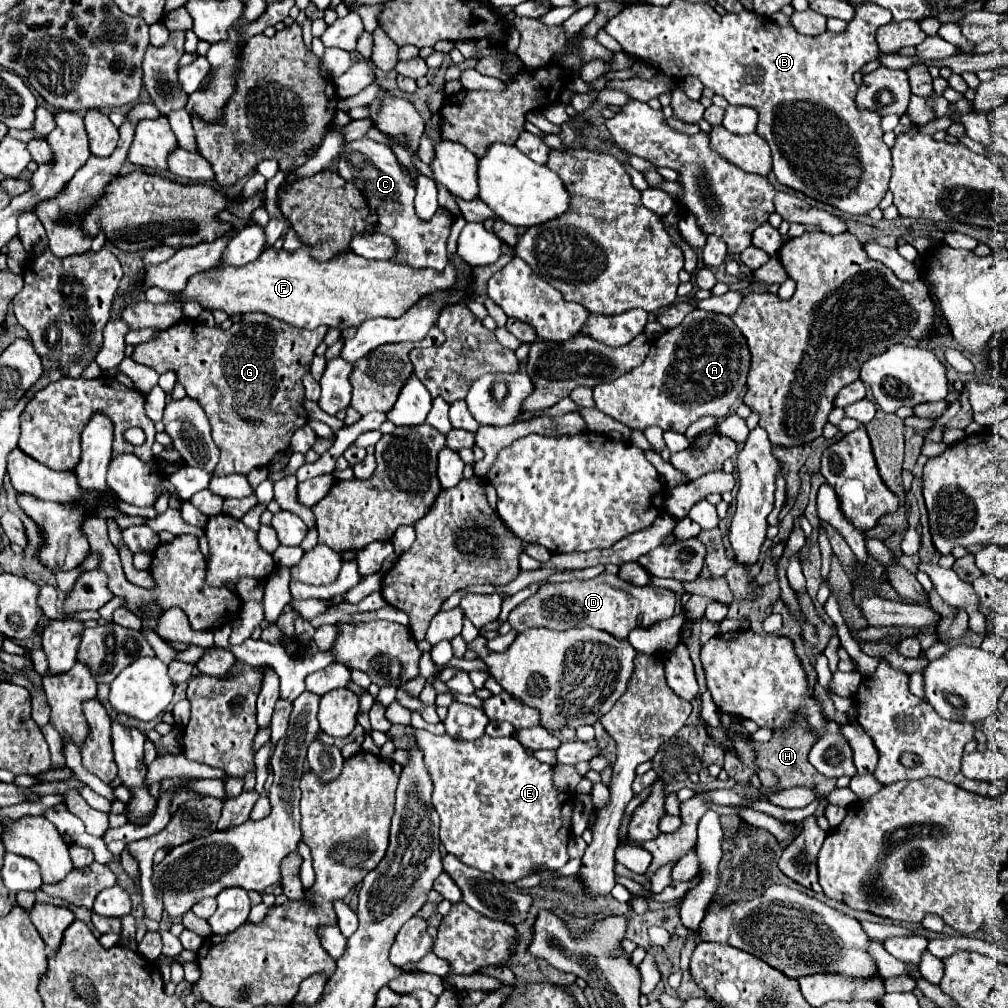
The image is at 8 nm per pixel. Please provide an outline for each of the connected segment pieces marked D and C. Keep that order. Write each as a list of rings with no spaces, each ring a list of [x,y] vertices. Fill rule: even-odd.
[[[600,573],[590,581],[568,581],[556,585],[542,585],[540,591],[520,603],[508,617],[508,623],[518,633],[534,627],[546,629],[570,629],[570,627],[596,627],[610,633],[616,639],[628,639],[628,633],[636,627],[648,629],[654,623],[670,619],[674,615],[676,597],[670,589],[662,587],[636,587],[622,581],[618,575]]]
[[[368,137],[356,139],[344,147],[344,155],[338,159],[338,173],[342,179],[354,183],[366,197],[370,209],[378,215],[376,233],[384,233],[396,241],[400,247],[392,261],[406,263],[412,267],[430,267],[442,271],[448,265],[446,239],[452,227],[452,215],[446,209],[438,209],[430,221],[420,221],[414,213],[416,189],[410,185],[408,173],[404,173],[394,157],[394,153]]]

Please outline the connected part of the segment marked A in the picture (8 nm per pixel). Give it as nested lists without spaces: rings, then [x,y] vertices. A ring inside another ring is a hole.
[[[696,309],[680,327],[668,329],[652,341],[644,363],[612,383],[594,389],[596,409],[628,425],[644,429],[658,425],[664,431],[684,433],[690,423],[704,415],[726,417],[746,387],[750,351],[744,335],[728,315]]]

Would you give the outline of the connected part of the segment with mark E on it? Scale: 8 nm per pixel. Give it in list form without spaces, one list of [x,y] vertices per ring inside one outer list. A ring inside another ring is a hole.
[[[392,725],[388,731],[390,739],[404,735],[412,735],[424,751],[424,761],[434,781],[432,801],[442,819],[440,841],[448,853],[452,853],[470,867],[476,867],[484,873],[492,873],[504,883],[514,883],[540,869],[560,869],[568,863],[570,857],[566,847],[570,839],[574,801],[568,793],[554,789],[554,769],[550,765],[540,763],[512,737],[482,735],[474,741],[462,741],[452,739],[450,735],[438,737],[428,731],[414,729],[410,725]]]

